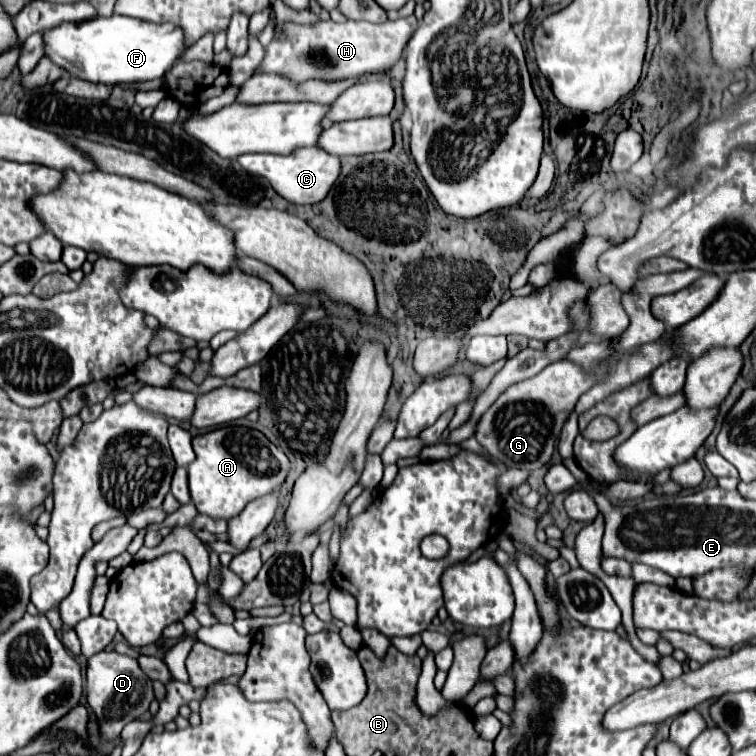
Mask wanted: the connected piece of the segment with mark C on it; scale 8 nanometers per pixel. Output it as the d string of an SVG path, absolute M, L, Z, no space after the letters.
M319 147L313 149L295 149L289 155L271 155L271 153L247 153L241 155L239 165L247 173L255 173L259 177L265 177L271 187L289 203L293 205L315 205L317 201L323 201L341 175L341 159L335 155L325 153Z

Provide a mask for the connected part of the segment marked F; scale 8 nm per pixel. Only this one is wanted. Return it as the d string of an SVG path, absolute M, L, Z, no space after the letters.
M123 15L95 17L81 23L61 23L45 31L45 57L71 77L117 85L163 77L185 51L183 31L171 23L147 23Z

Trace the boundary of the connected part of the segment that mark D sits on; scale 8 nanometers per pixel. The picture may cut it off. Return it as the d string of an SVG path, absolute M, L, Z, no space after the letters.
M107 649L87 661L85 695L97 717L101 739L115 741L129 721L135 721L149 711L149 703L153 701L153 681L141 671L137 659Z

